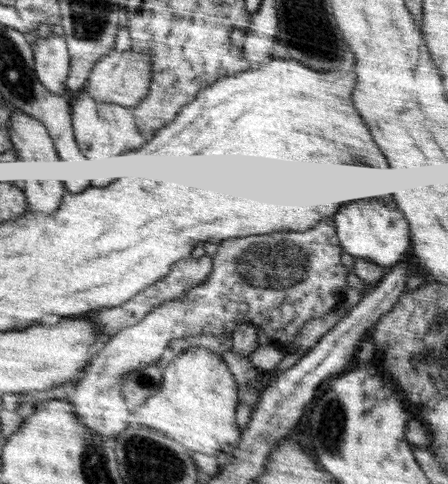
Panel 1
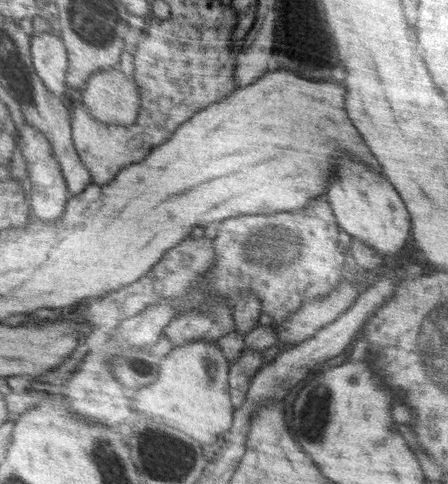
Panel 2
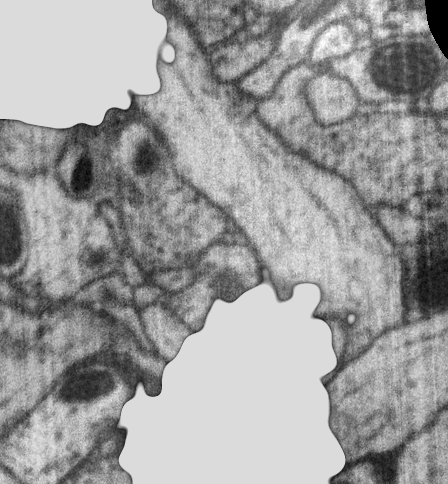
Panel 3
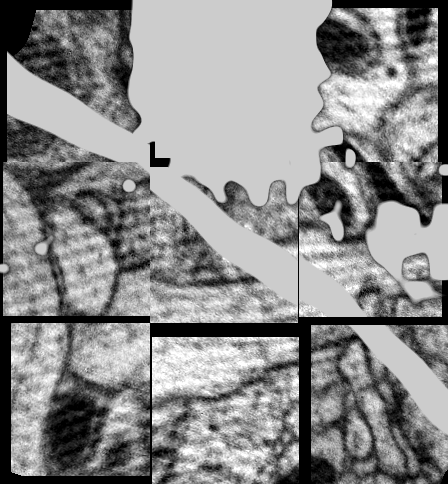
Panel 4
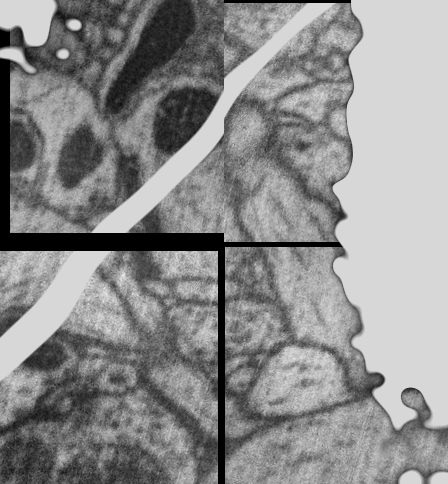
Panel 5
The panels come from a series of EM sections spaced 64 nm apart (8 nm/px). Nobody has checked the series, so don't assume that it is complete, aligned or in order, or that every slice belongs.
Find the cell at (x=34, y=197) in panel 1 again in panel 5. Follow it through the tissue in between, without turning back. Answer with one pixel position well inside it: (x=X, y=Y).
(x=267, y=83)

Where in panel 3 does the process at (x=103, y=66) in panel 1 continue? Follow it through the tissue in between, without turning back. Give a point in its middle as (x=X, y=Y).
(x=332, y=100)

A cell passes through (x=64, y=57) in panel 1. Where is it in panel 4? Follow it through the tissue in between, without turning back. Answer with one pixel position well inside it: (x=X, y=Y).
(x=358, y=440)

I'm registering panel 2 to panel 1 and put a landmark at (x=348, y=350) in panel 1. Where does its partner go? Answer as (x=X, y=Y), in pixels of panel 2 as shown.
(x=346, y=339)

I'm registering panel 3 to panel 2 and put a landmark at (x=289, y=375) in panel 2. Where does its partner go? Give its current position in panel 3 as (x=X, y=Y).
(x=116, y=344)

